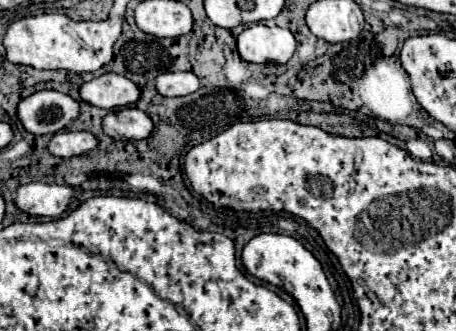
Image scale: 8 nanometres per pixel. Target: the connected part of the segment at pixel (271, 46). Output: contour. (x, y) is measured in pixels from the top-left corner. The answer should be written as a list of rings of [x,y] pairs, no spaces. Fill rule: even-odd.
[[[251,24],[237,38],[239,56],[257,64],[285,64],[293,56],[295,46],[297,42],[289,30],[265,24]]]

